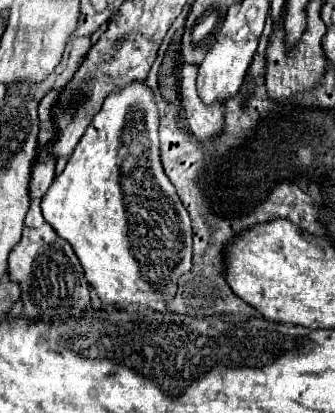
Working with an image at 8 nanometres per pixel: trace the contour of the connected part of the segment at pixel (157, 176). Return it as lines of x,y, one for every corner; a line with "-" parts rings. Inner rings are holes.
136,82
136,86
128,86
128,90
104,100
102,110
94,116
76,144
64,172
54,178
44,194
42,214
58,236
72,244
88,282
104,306
122,310
140,304
138,298
148,298
144,292
156,298
156,290
178,288
178,278
192,268
192,220
162,168
158,110
152,92
144,82

